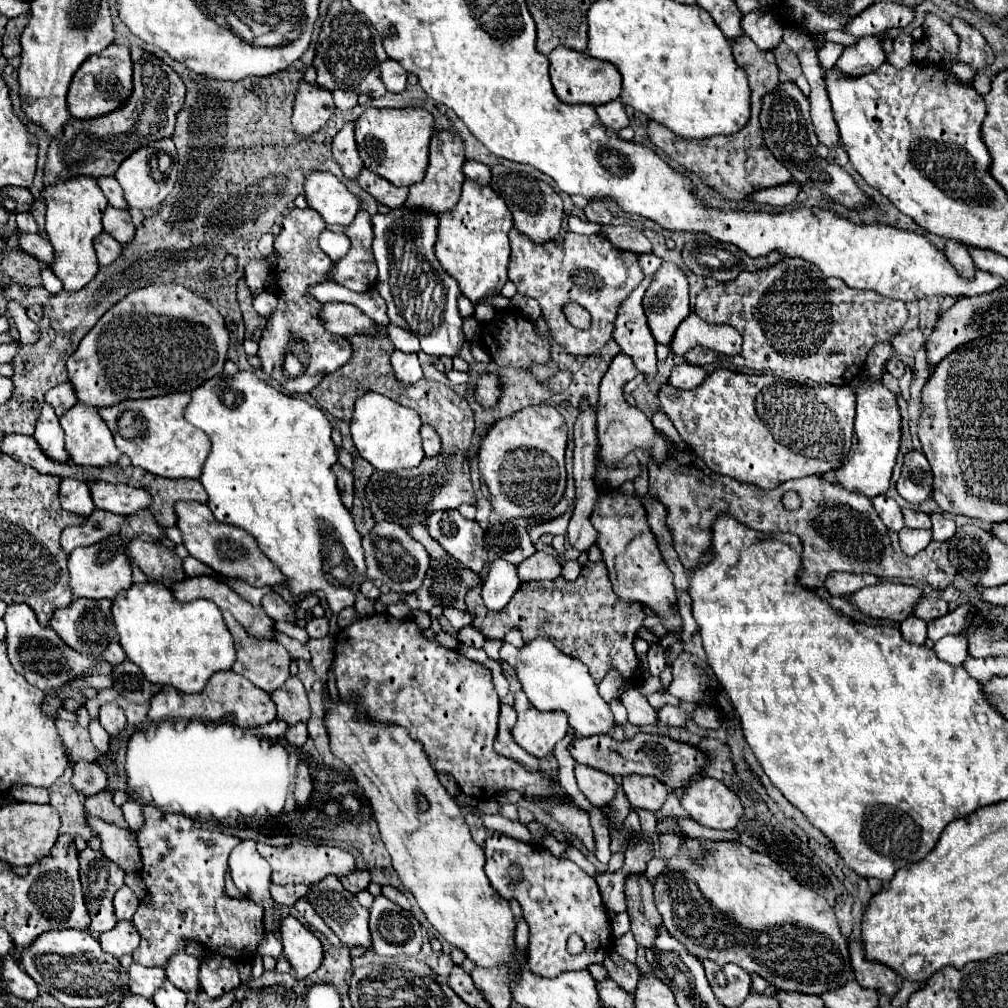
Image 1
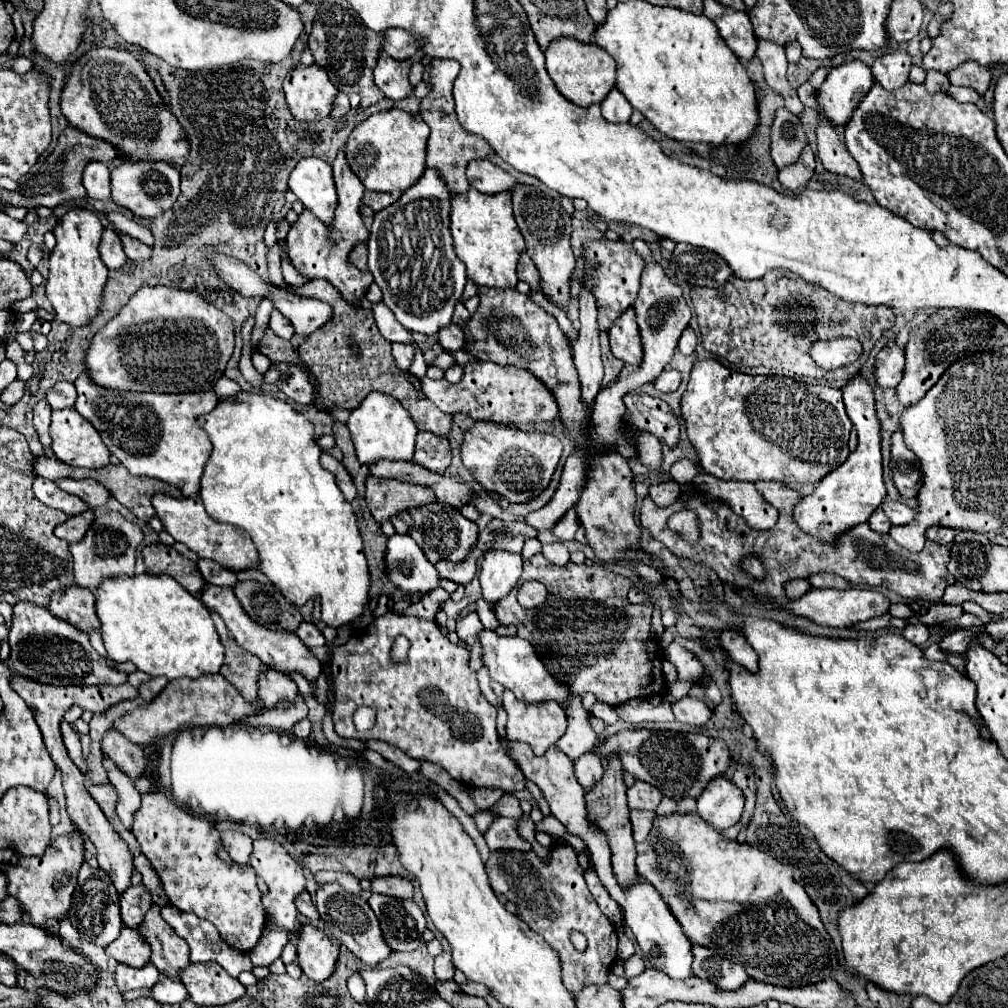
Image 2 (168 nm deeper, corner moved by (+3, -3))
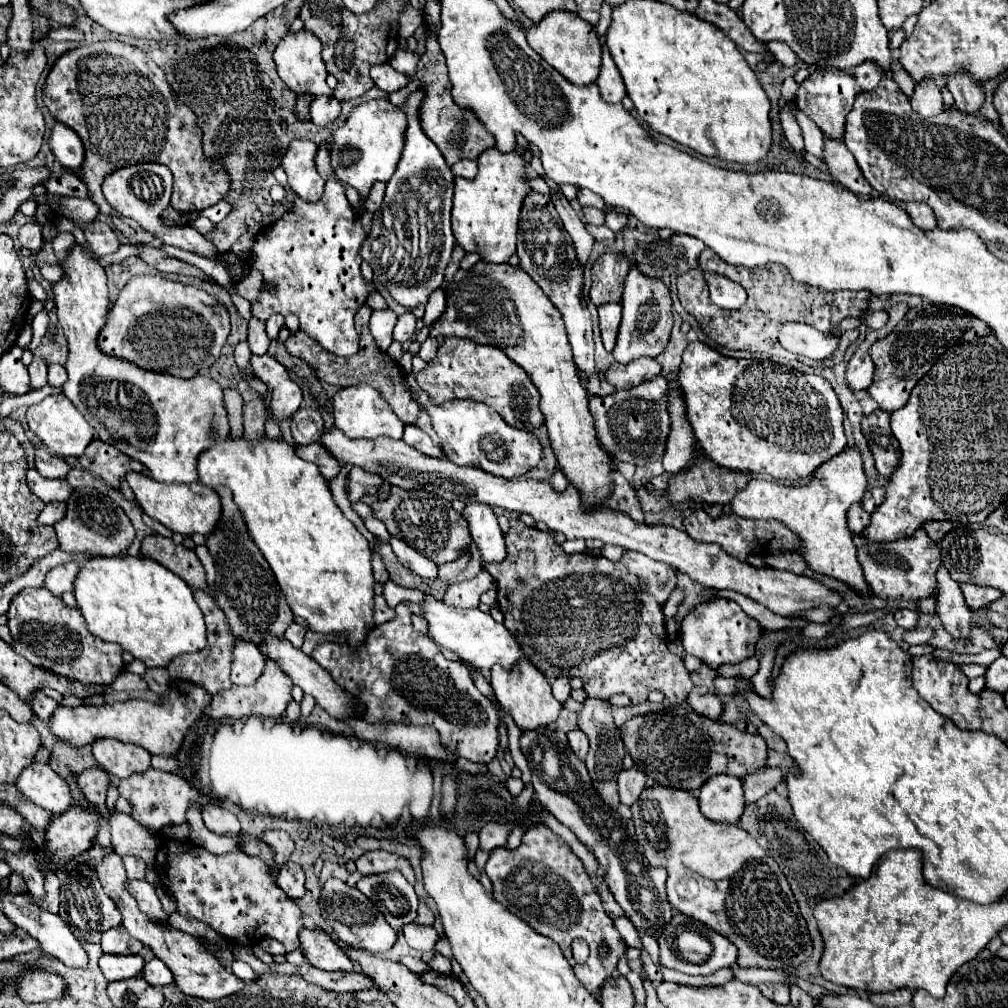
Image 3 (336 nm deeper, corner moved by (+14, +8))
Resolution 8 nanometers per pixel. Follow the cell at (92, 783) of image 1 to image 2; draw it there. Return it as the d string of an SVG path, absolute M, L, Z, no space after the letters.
M63 721L63 723L61 723L61 733L63 733L63 741L65 741L65 747L67 747L67 751L69 751L71 759L73 759L73 763L79 767L79 771L87 773L89 769L87 769L85 757L83 757L83 753L81 753L81 741L79 741L77 731L75 731L69 723Z

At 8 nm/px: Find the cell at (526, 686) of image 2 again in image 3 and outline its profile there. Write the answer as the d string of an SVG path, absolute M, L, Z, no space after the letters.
M424 594L422 600L422 614L428 624L428 636L444 646L456 652L462 660L470 662L478 670L492 668L492 664L502 664L504 668L514 666L522 658L522 650L516 644L514 636L504 628L504 624L498 624L490 614L480 612L478 608L454 608L444 604L440 598L434 598L430 594Z

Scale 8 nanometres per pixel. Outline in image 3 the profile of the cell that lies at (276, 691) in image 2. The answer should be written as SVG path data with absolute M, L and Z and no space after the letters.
M238 640L232 648L232 684L250 686L264 670L264 654L252 642Z

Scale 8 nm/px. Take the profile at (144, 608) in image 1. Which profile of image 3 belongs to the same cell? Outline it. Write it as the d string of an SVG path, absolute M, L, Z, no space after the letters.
M124 554L116 558L90 558L76 576L74 596L90 634L104 642L120 644L148 668L164 668L174 656L198 652L206 646L206 624L198 604L192 598L192 588L184 580L180 580L180 576L152 558L134 558Z

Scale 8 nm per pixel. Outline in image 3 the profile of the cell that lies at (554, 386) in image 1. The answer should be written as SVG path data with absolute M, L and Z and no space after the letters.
M456 336L444 338L438 346L436 358L428 362L422 372L416 374L416 380L420 388L424 388L424 392L428 392L428 396L436 404L454 398L468 398L468 400L472 398L476 402L484 402L490 408L494 408L508 426L534 432L544 424L544 416L538 408L540 396L536 386L518 364L514 364L504 352L500 352L500 348L476 344L474 340L464 340Z

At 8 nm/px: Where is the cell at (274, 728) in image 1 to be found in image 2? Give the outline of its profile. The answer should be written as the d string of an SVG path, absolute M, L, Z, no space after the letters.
M299 697L295 703L279 701L273 709L267 709L255 717L249 717L249 719L245 719L245 723L249 723L251 727L259 727L259 729L289 733L291 727L303 717L307 717L307 707L303 703L303 699Z

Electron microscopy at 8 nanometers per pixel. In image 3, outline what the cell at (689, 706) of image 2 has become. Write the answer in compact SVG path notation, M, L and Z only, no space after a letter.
M694 686L686 702L688 702L698 714L708 716L708 718L712 718L712 720L720 718L722 712L724 712L724 704L720 702L718 694L712 692L712 690L708 690L708 688L704 688L704 686Z

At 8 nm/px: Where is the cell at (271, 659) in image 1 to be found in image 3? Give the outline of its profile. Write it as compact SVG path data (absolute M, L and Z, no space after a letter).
M194 590L194 600L200 606L200 610L204 612L206 618L206 626L208 626L208 642L206 648L198 654L184 654L184 656L176 656L176 660L172 660L172 664L166 666L170 678L178 678L178 680L188 680L192 684L200 684L206 692L210 692L210 696L232 688L230 682L230 666L232 666L232 646L236 642L236 638L230 632L228 620L224 616L224 612L216 606L216 600L212 598L210 592L202 592L202 590Z

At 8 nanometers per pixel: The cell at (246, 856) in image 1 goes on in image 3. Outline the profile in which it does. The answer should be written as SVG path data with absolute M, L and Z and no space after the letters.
M208 802L204 804L202 808L202 818L204 822L208 824L208 828L216 834L230 834L230 836L236 836L240 832L240 822L238 818L230 812L230 810L224 810L220 808L216 802Z

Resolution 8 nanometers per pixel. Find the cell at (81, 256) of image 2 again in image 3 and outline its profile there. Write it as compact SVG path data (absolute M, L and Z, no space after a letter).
M78 244L70 250L62 268L64 278L54 284L54 302L70 348L66 362L68 382L64 384L66 398L80 410L100 440L142 462L154 480L178 484L196 482L198 456L216 440L224 440L230 434L222 388L208 376L198 374L180 380L136 368L128 360L116 360L116 356L100 352L98 334L106 324L110 308L106 272Z

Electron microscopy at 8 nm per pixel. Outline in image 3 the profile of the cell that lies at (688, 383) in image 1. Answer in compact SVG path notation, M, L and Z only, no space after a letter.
M638 358L628 364L614 362L606 372L604 378L614 386L614 390L628 390L634 388L646 380L656 378L662 372L660 364L652 358Z

